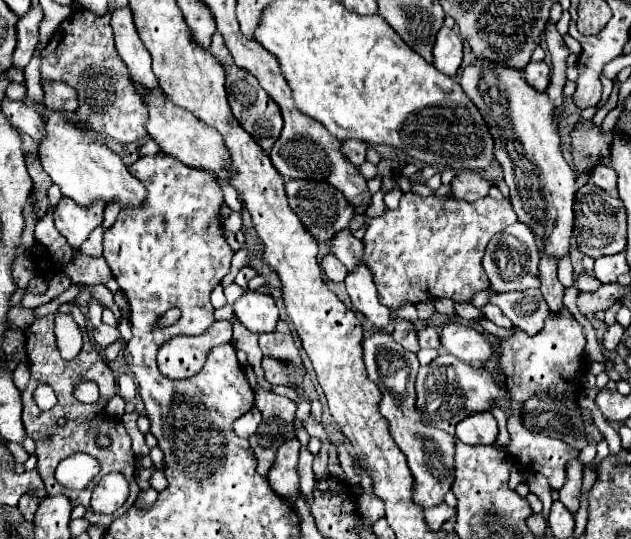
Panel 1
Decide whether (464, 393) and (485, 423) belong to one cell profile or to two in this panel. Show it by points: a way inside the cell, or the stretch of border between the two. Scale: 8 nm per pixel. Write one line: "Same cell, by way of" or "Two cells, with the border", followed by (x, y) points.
Two cells, with the border (455, 436), (456, 425), (458, 423), (461, 423), (464, 419), (467, 419), (470, 415), (475, 415), (476, 413), (492, 412)

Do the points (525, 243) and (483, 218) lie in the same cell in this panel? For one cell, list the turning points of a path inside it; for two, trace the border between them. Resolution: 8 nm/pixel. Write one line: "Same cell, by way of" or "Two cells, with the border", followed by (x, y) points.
Two cells, with the border (491, 288), (491, 283), (482, 265), (486, 247), (492, 237), (500, 234), (500, 231), (503, 231), (507, 226), (518, 222)

